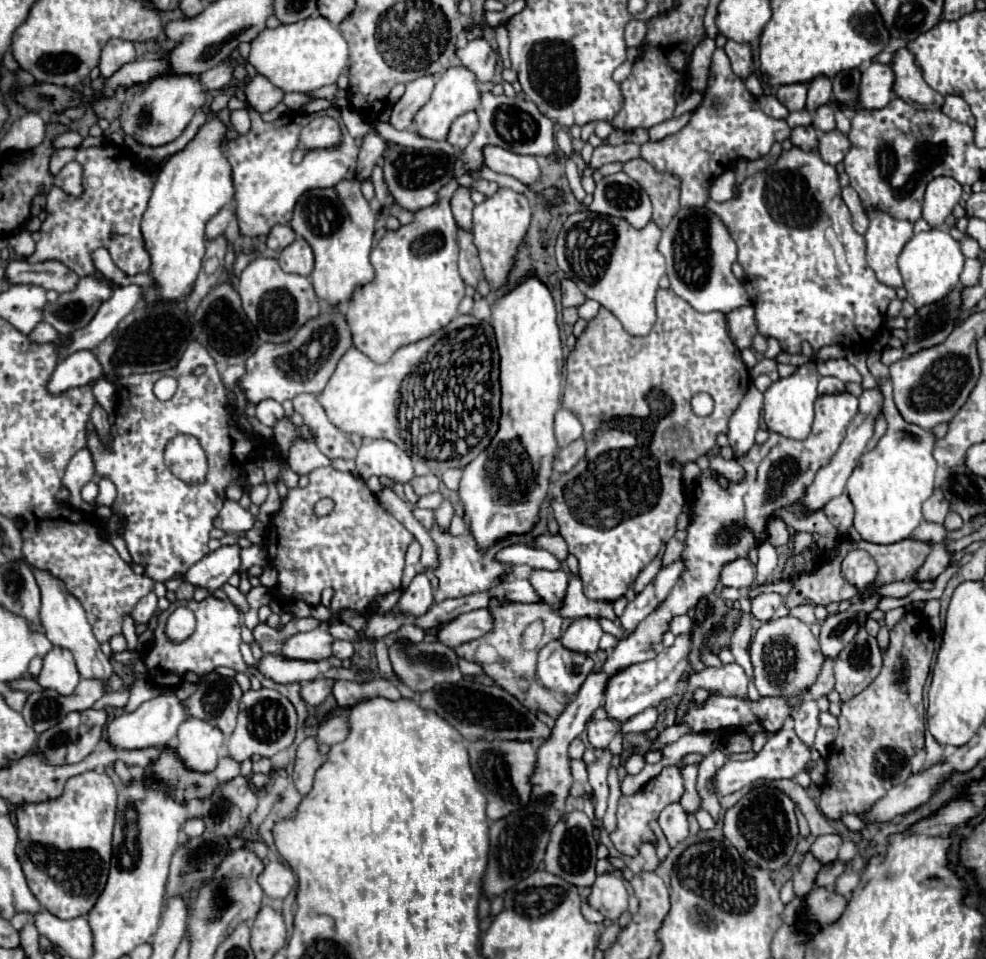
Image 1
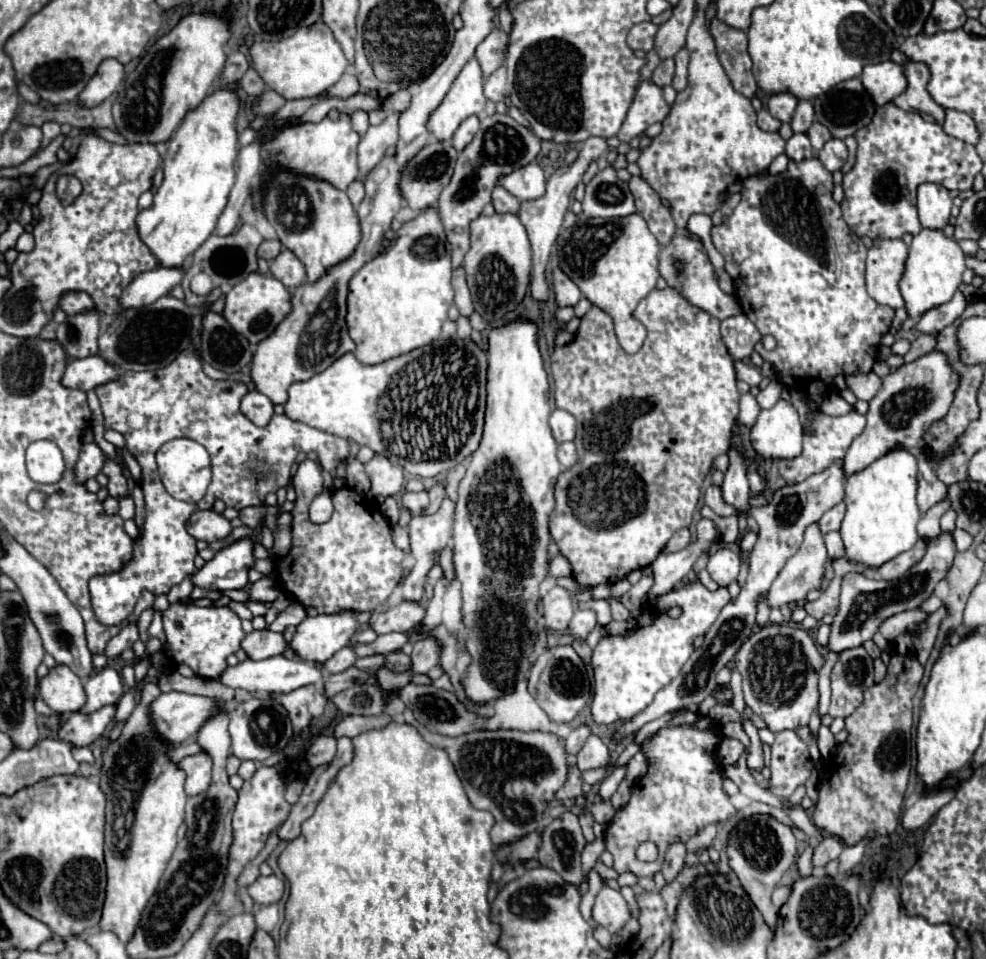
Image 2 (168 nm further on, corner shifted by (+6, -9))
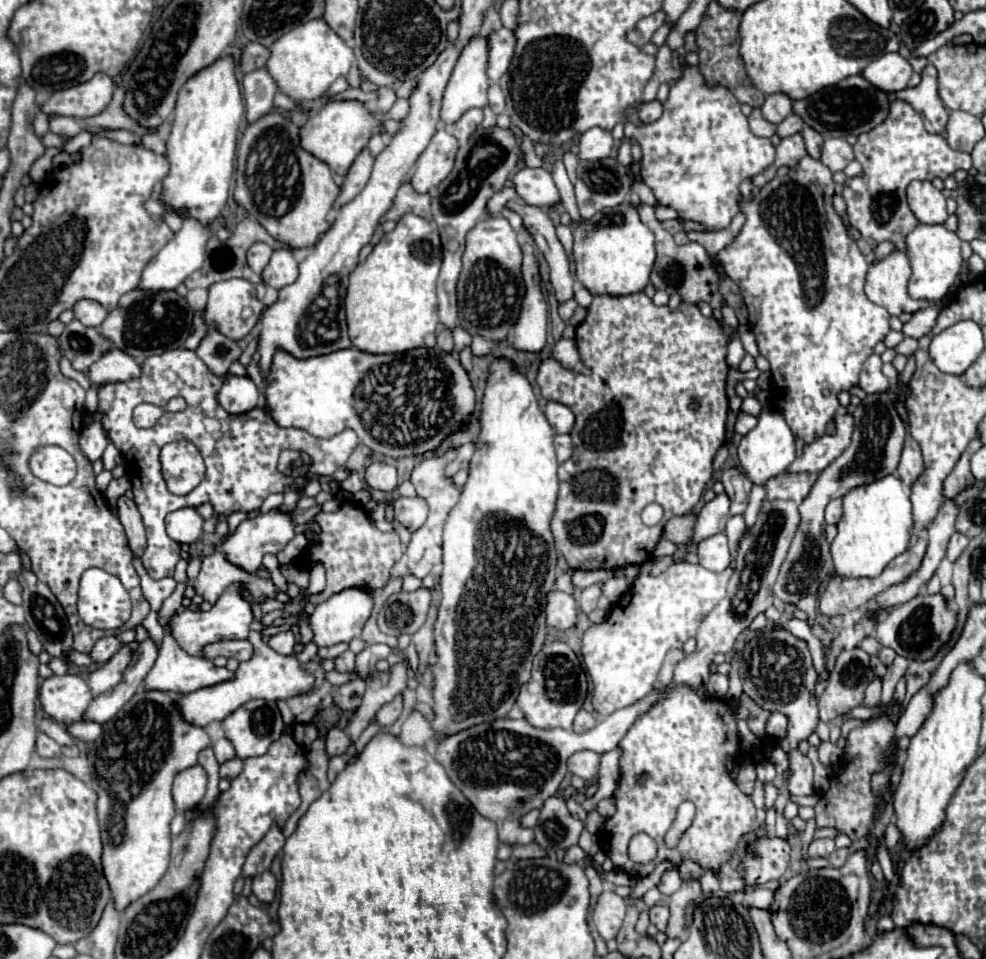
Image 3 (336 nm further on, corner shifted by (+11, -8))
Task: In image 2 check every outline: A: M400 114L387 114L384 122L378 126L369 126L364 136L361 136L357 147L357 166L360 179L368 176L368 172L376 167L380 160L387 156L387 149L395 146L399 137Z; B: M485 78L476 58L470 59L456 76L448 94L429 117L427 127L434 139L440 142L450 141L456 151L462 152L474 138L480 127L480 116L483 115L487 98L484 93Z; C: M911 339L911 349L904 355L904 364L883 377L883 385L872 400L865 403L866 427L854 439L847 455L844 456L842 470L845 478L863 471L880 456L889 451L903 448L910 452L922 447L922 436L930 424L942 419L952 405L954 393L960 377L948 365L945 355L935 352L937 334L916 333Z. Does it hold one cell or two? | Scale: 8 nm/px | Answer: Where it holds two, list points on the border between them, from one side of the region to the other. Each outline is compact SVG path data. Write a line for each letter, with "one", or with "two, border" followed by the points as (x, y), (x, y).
A: one
B: two, border (481, 115), (472, 114), (468, 116), (455, 129), (450, 141)
C: two, border (932, 349), (915, 360), (904, 362)

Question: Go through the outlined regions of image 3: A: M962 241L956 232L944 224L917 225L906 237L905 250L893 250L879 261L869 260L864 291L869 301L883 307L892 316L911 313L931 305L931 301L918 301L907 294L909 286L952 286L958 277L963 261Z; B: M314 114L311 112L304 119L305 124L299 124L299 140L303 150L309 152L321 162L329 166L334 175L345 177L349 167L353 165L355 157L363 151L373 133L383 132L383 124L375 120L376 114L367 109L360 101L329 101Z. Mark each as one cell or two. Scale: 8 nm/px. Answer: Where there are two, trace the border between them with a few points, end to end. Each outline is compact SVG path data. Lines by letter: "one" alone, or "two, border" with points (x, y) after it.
A: two, border (905, 250), (910, 267), (908, 282)
B: one

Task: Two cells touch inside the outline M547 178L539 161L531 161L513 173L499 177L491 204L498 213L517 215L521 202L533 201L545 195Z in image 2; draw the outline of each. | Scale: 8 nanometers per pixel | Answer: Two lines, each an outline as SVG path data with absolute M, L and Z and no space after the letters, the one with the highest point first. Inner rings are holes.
M534 160L509 175L499 177L498 184L521 202L533 201L545 195L547 178L539 161Z
M499 184L493 189L491 204L495 207L495 211L501 214L517 215L521 207L521 201Z

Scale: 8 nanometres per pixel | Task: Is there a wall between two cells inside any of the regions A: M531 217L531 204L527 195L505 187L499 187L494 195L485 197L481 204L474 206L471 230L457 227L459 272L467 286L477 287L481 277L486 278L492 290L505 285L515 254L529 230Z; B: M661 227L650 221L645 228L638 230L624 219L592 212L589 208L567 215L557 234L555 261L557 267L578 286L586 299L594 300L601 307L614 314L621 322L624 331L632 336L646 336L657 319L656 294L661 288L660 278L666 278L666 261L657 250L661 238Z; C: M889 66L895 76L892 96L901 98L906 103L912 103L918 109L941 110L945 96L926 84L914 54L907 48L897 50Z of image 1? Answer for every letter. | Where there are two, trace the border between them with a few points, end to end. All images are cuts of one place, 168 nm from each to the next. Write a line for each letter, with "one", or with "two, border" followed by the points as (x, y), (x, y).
A: two, border (471, 230), (473, 244), (478, 253), (481, 274), (483, 276)
B: one
C: one

